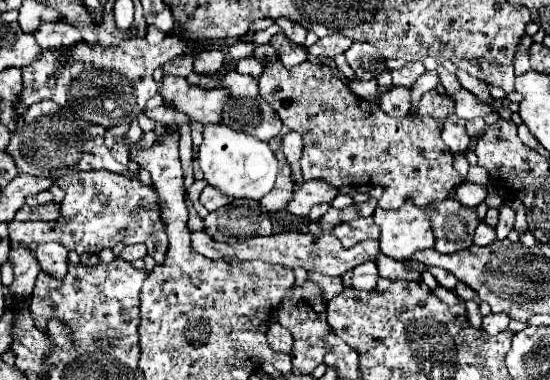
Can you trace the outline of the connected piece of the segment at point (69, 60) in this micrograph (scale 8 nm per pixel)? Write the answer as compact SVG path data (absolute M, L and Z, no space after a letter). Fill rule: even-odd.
M172 34L156 46L150 46L144 38L130 38L110 48L80 42L68 50L44 50L40 60L22 68L24 88L18 114L24 114L36 102L54 100L64 108L74 108L74 112L78 112L84 120L102 124L104 128L130 122L142 112L142 106L146 106L148 98L156 92L152 78L154 70L178 56L196 56L204 48L202 40Z

